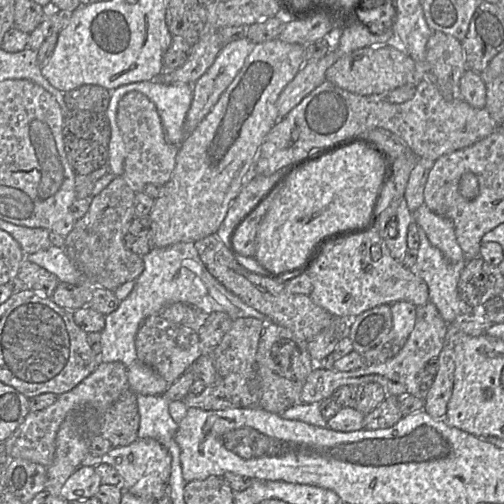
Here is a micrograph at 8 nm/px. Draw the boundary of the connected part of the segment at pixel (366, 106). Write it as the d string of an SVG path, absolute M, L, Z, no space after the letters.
M421 75L417 81L414 96L398 104L390 103L383 96L358 95L326 80L274 125L259 149L251 174L272 175L303 158L316 147L332 144L350 135L366 134L374 128L384 128L398 135L417 158L429 158L436 161L442 155L468 147L489 136L497 129L497 123L485 107L474 108L463 99L445 100L437 85Z

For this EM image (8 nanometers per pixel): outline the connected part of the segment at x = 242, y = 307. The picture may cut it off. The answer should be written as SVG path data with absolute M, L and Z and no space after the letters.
M192 242L153 248L142 256L142 259L144 270L135 280L132 292L120 301L115 311L105 316L105 327L101 331L99 362L121 362L129 367L137 361L135 337L141 324L149 316L159 314L165 307L174 303L188 304L204 314L225 312L233 320L256 318L261 320L265 327L274 324L267 316L245 304L211 275Z

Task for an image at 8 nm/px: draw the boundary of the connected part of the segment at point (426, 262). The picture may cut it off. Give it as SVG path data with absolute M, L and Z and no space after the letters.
M419 225L418 234L420 239L420 246L417 251L417 259L414 267L414 272L427 284L429 291L429 302L436 306L443 320L447 324L451 324L458 316L464 313L480 311L469 308L460 298L458 293L459 277L461 271L467 263L467 260L465 259L457 263L448 262L441 251L430 243L426 233Z

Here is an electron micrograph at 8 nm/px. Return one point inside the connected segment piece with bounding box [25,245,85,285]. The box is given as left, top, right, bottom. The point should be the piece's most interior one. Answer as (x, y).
(54, 259)

